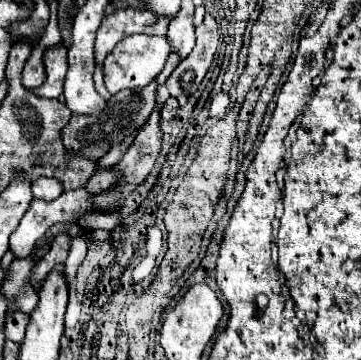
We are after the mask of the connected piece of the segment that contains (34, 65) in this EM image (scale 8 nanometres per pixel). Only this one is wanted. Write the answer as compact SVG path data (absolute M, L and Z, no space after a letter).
M38 42L38 46L32 50L30 58L26 60L24 64L24 70L22 70L22 84L26 88L36 88L36 86L42 86L46 74L44 74L44 62L42 62L42 50L44 50L44 44Z

